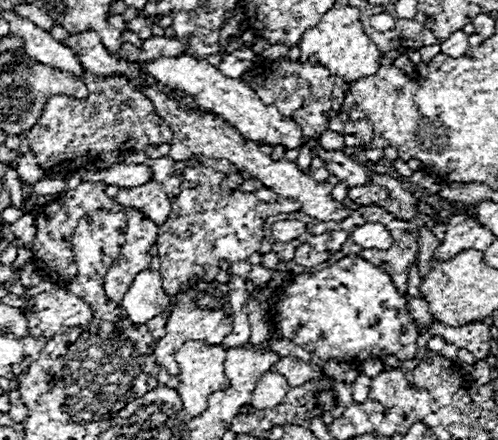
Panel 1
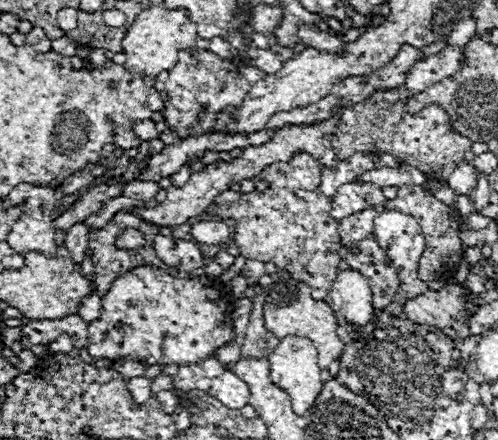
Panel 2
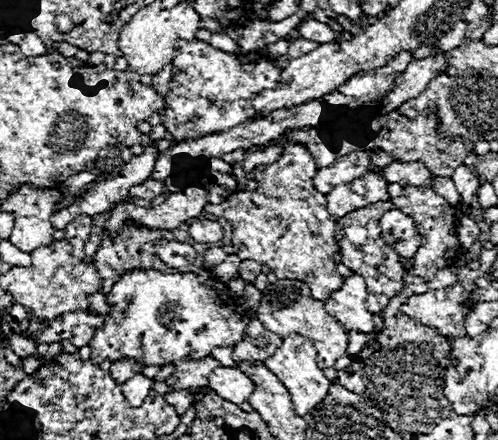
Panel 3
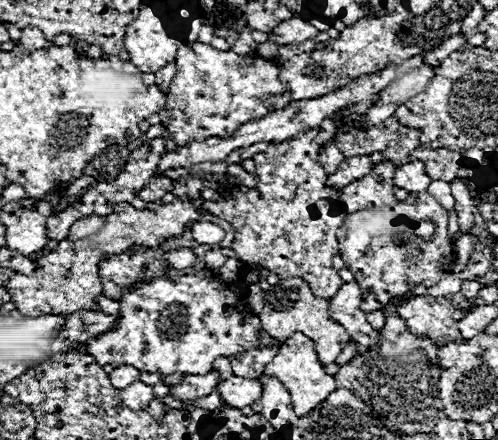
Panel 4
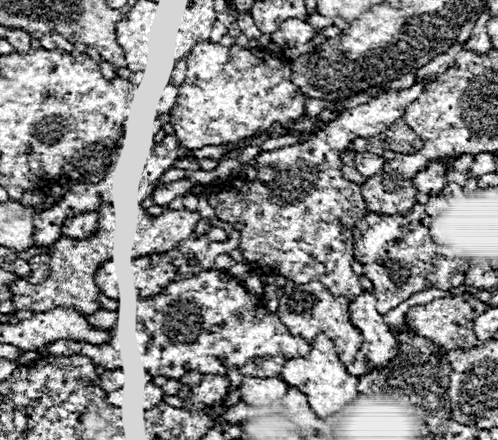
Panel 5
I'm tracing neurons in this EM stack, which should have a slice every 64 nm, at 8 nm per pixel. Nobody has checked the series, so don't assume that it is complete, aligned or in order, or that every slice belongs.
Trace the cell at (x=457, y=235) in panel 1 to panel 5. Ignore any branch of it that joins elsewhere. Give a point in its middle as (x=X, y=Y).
(x=11, y=224)

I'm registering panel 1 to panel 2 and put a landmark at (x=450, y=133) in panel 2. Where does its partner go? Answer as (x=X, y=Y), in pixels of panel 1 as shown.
(x=45, y=130)

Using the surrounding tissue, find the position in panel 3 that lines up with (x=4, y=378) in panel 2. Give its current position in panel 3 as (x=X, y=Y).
(x=7, y=384)

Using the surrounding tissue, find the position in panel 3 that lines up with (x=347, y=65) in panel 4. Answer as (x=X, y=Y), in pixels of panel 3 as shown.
(x=353, y=63)

